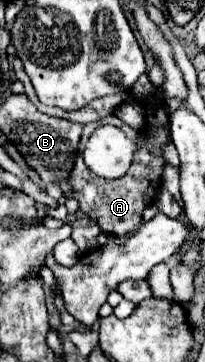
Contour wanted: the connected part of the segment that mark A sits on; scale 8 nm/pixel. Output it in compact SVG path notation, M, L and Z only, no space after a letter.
M108 116L96 124L86 124L82 138L80 138L80 146L78 146L78 158L72 170L72 176L68 180L68 184L74 188L74 198L80 202L80 210L84 214L88 214L92 220L98 220L98 224L102 226L104 232L108 234L116 234L116 236L126 236L134 230L138 230L138 226L142 224L142 210L146 206L150 206L154 202L154 196L160 188L160 180L162 180L162 168L164 168L164 160L160 156L152 156L150 152L146 152L144 148L138 148L132 160L132 166L128 168L128 172L120 178L120 180L104 180L98 178L96 174L92 174L92 170L84 164L82 160L82 148L86 144L86 140L90 138L90 134L102 126L102 124L114 124L118 128L124 128L124 134L134 140L136 144L140 144L140 136L136 130L132 130L130 126L126 126L120 118L116 116Z

